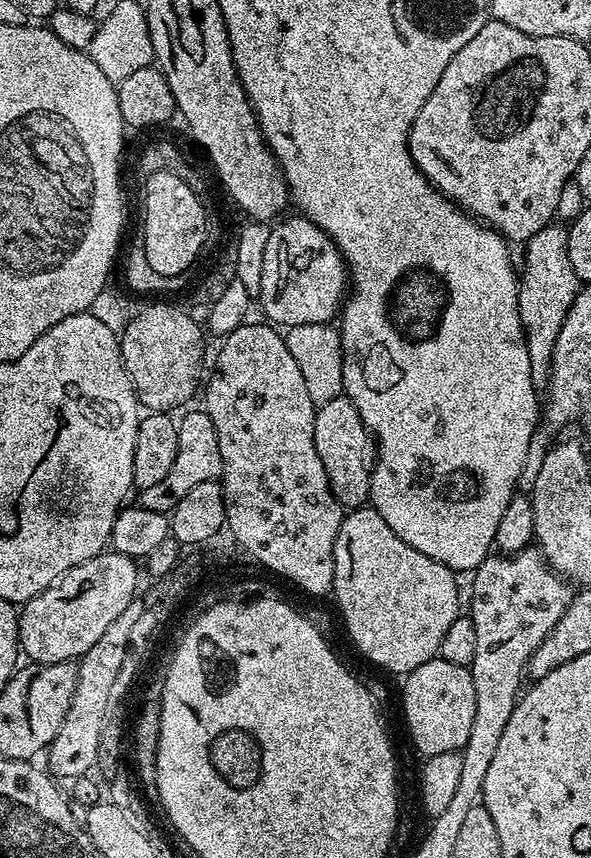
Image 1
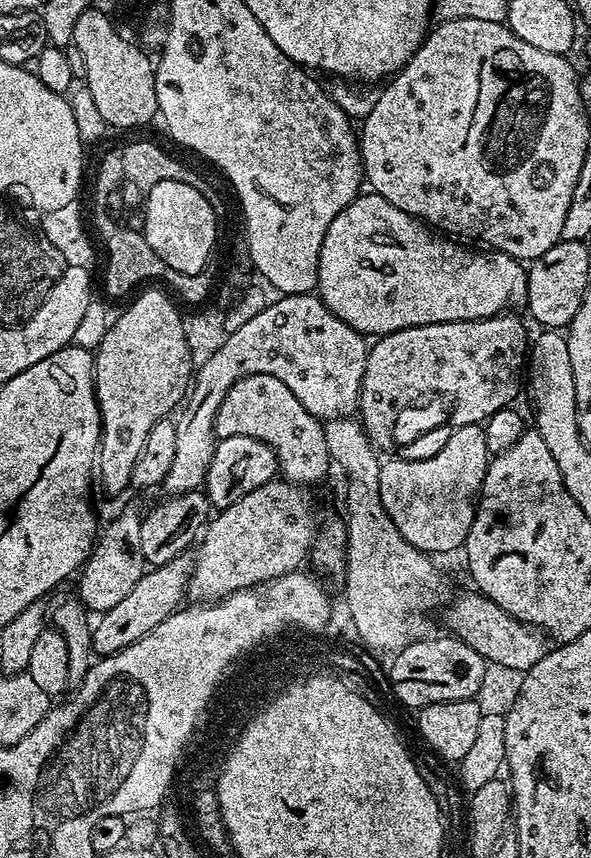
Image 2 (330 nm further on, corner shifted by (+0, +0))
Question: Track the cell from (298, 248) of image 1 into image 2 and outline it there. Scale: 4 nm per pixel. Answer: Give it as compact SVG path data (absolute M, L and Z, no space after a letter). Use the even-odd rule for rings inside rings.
M361 194L330 222L326 230L316 270L318 295L337 318L365 338L388 336L403 328L423 324L489 320L492 316L516 310L519 304L521 307L527 301L528 273L521 261L505 252L488 255L483 251L471 252L468 246L464 249L459 246L455 239L437 234L427 224L386 202L386 198Z

